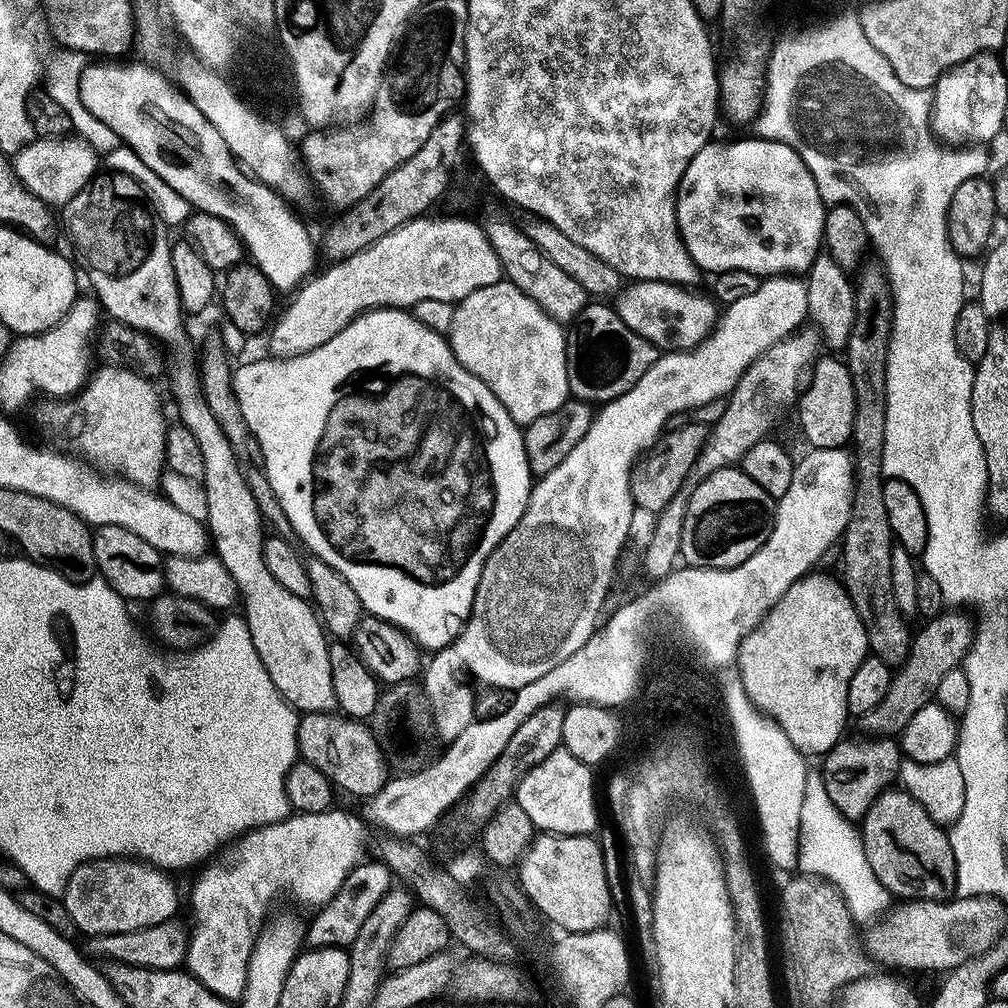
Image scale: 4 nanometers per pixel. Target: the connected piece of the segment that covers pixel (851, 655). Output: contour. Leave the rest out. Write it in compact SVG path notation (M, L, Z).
M813 570L801 580L795 580L790 590L786 590L779 602L764 615L758 627L741 642L738 679L753 706L780 727L801 756L823 758L845 735L844 723L850 719L846 690L850 690L854 670L858 670L869 652L868 631L843 583L837 577L835 580L832 576L823 576L820 570Z

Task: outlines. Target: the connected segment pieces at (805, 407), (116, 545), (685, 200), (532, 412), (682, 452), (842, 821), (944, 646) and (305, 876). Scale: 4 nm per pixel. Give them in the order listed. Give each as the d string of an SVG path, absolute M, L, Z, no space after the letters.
M827 354L817 359L798 397L799 408L800 428L808 439L809 449L842 448L851 441L854 430L854 382L850 382L850 370L843 359L835 360Z
M102 525L92 534L97 573L125 601L155 601L166 588L166 560L161 552L145 539L118 525Z
M751 139L732 140L729 144L710 142L694 154L676 191L676 221L682 242L696 267L708 274L750 270L765 278L807 273L824 239L826 205L818 194L818 182L790 146L777 140Z
M507 278L497 281L494 285L482 286L481 289L462 297L453 307L453 322L446 331L446 339L458 362L462 362L466 370L482 378L482 382L486 382L486 386L494 390L498 402L506 406L512 421L516 424L526 426L542 418L542 414L550 414L550 410L558 410L570 399L566 378L568 341L561 321L554 319L549 312L545 312Z
M689 422L680 429L665 431L647 455L633 467L630 482L633 505L637 509L645 508L649 514L661 512L682 486L686 474L690 474L690 468L694 466L702 446L707 442L708 434L709 429L700 422Z
M816 770L809 771L806 790L802 794L798 868L801 873L834 885L847 902L852 919L857 923L871 923L889 909L891 893L878 882L878 878L874 878L874 870L870 870L870 862L866 862L864 844L860 840L857 825L847 820L838 810L838 806L830 802L830 794L826 794L823 775Z
M945 610L924 622L920 633L917 631L913 635L907 658L893 671L886 697L874 710L861 717L863 728L869 731L867 733L888 738L903 732L906 722L910 722L910 718L914 718L922 706L933 703L938 686L942 686L942 678L946 678L950 670L963 665L975 633L973 617L964 610Z
M336 811L290 814L276 824L263 824L260 828L251 829L223 849L228 859L225 864L209 863L204 866L209 868L197 874L192 884L192 916L196 925L190 928L186 968L195 980L202 982L202 986L224 1000L239 1001L248 981L250 954L260 936L260 929L266 923L268 907L283 892L293 896L300 904L319 906L330 902L342 882L365 859L363 822L348 812Z

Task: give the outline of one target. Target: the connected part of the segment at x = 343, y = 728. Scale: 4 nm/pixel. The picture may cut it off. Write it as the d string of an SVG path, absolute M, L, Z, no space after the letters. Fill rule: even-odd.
M336 710L303 713L296 726L296 750L299 759L318 766L339 791L341 788L352 796L376 796L390 779L385 749L375 740L369 725Z

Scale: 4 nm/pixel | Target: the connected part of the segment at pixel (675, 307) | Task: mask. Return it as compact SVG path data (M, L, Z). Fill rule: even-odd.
M632 280L625 283L616 293L614 307L618 318L622 318L622 322L626 322L626 326L630 326L630 330L642 334L642 338L646 338L646 342L650 342L657 350L683 352L689 348L698 347L712 333L718 320L717 301L711 295L705 294L703 296L702 293L696 291L700 290L671 284L665 280Z

